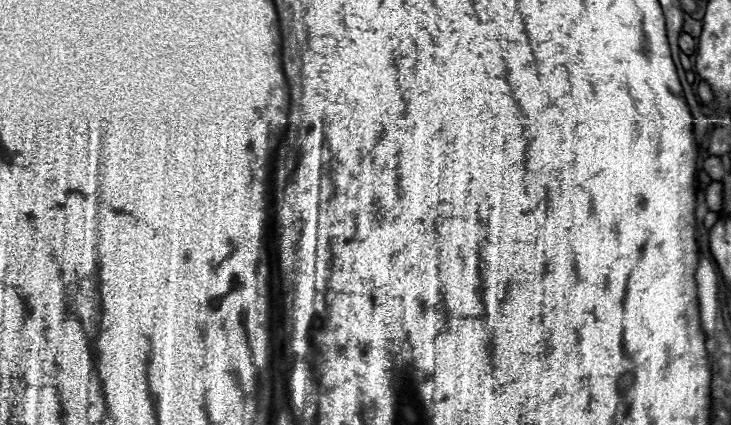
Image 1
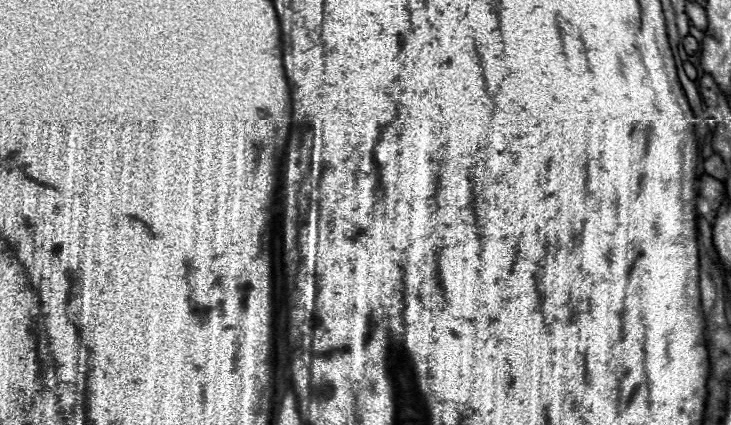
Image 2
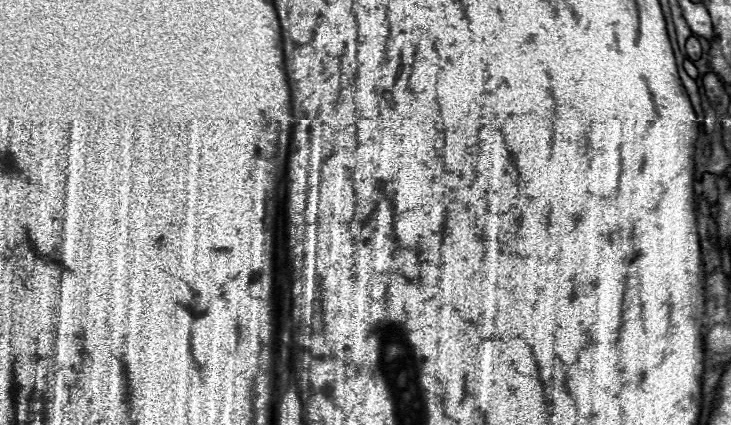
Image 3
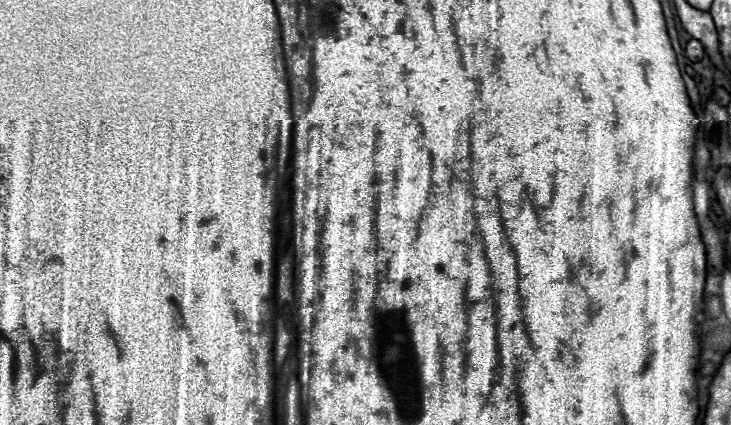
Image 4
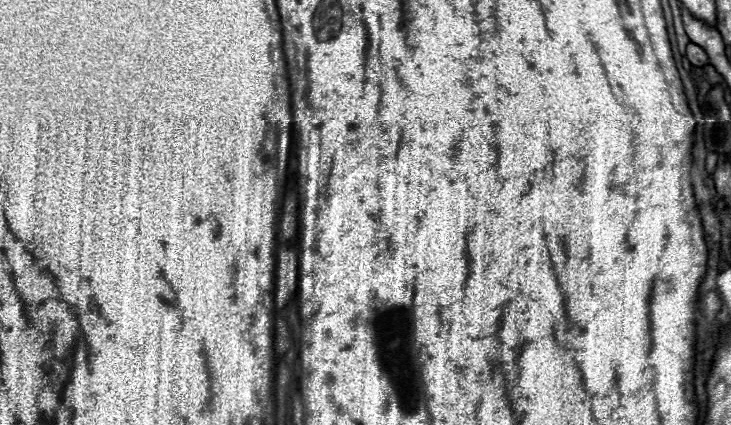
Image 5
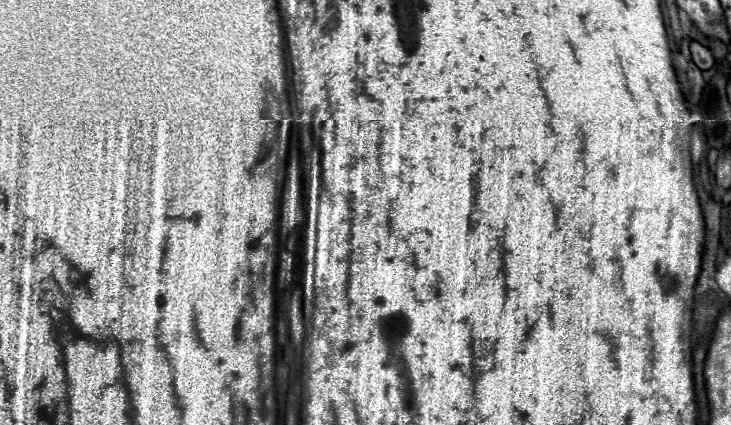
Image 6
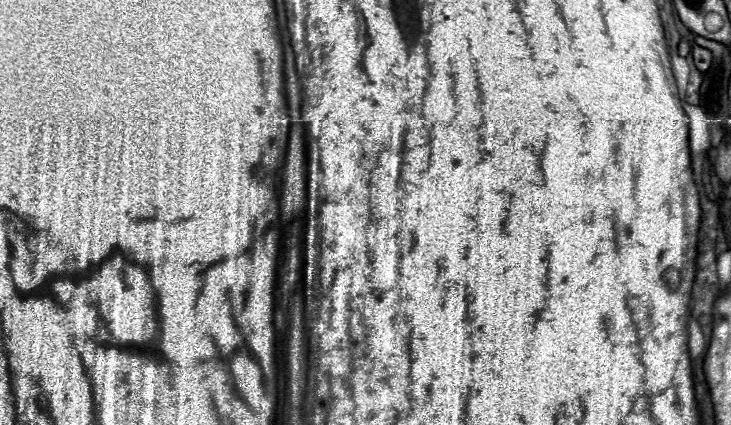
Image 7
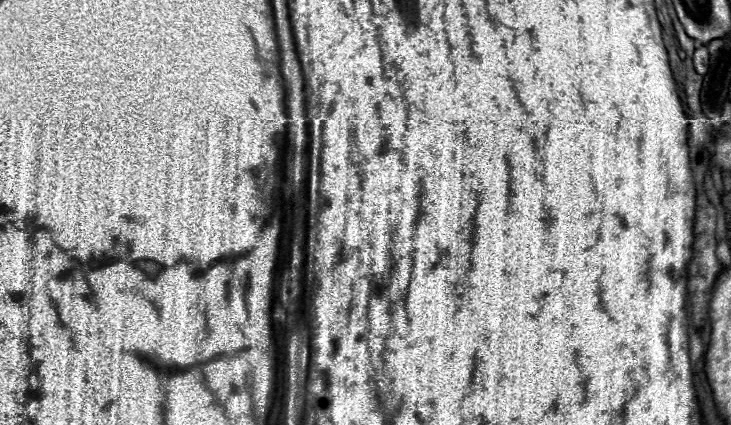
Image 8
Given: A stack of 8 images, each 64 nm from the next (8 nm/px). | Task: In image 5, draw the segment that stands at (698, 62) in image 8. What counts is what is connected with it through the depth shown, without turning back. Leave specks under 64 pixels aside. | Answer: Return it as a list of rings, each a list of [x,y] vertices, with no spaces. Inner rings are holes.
[[[688,44],[688,48],[686,48],[686,56],[688,56],[688,60],[694,64],[694,66],[704,66],[704,64],[708,64],[708,54],[698,46],[698,44]]]

